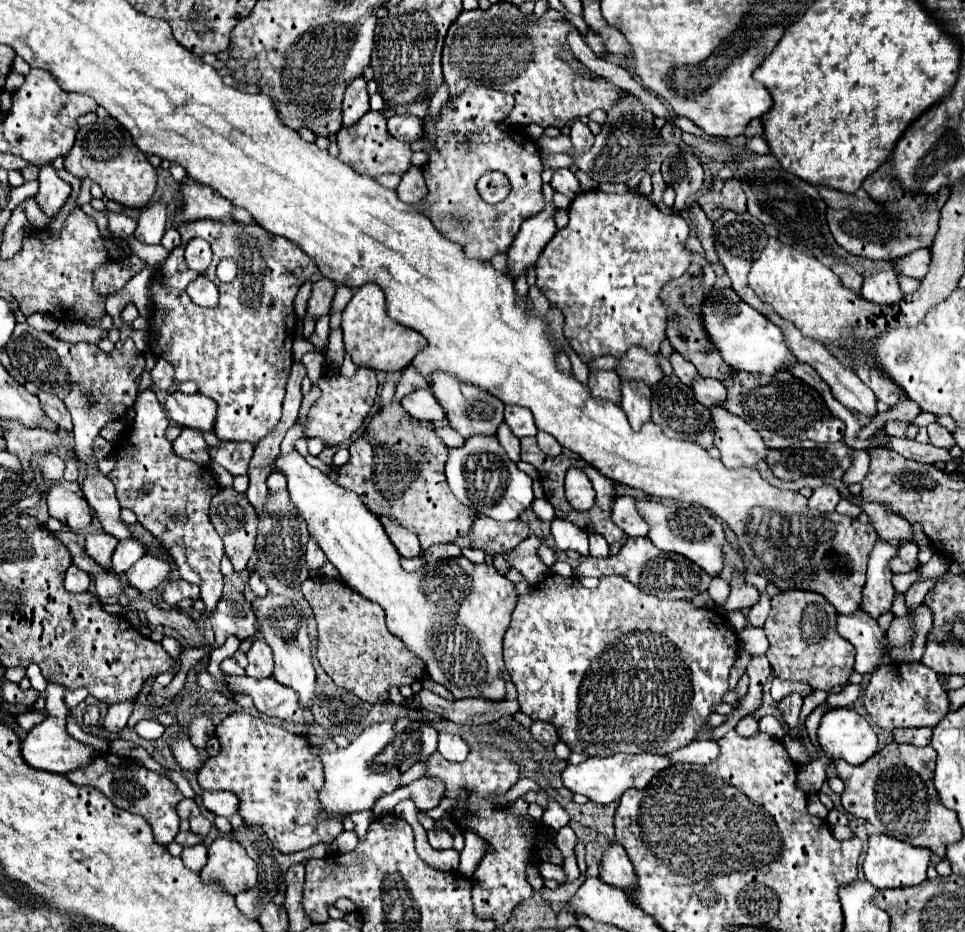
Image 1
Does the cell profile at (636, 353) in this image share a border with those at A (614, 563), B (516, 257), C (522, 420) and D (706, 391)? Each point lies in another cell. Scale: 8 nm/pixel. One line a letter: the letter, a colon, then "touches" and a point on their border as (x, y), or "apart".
A: apart
B: apart
C: apart
D: apart

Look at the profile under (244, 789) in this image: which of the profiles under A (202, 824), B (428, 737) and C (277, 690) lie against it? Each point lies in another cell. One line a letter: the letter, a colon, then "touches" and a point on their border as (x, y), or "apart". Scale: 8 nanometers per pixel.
A: apart
B: touches (319, 791)
C: touches (267, 718)

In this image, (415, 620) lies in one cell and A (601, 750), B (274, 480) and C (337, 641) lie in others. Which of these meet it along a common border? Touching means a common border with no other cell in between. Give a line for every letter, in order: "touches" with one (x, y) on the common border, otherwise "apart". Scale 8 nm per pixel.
A: touches (505, 633)
B: touches (283, 474)
C: touches (386, 624)

